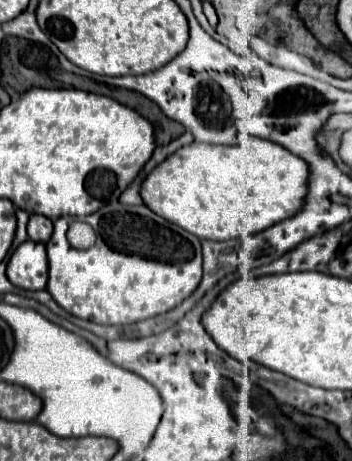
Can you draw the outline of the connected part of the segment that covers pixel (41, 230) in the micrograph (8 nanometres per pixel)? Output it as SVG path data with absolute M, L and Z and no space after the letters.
M31 214L29 222L27 222L27 234L33 242L47 242L47 238L51 238L51 230L53 230L53 222L49 218L43 218L41 214Z

